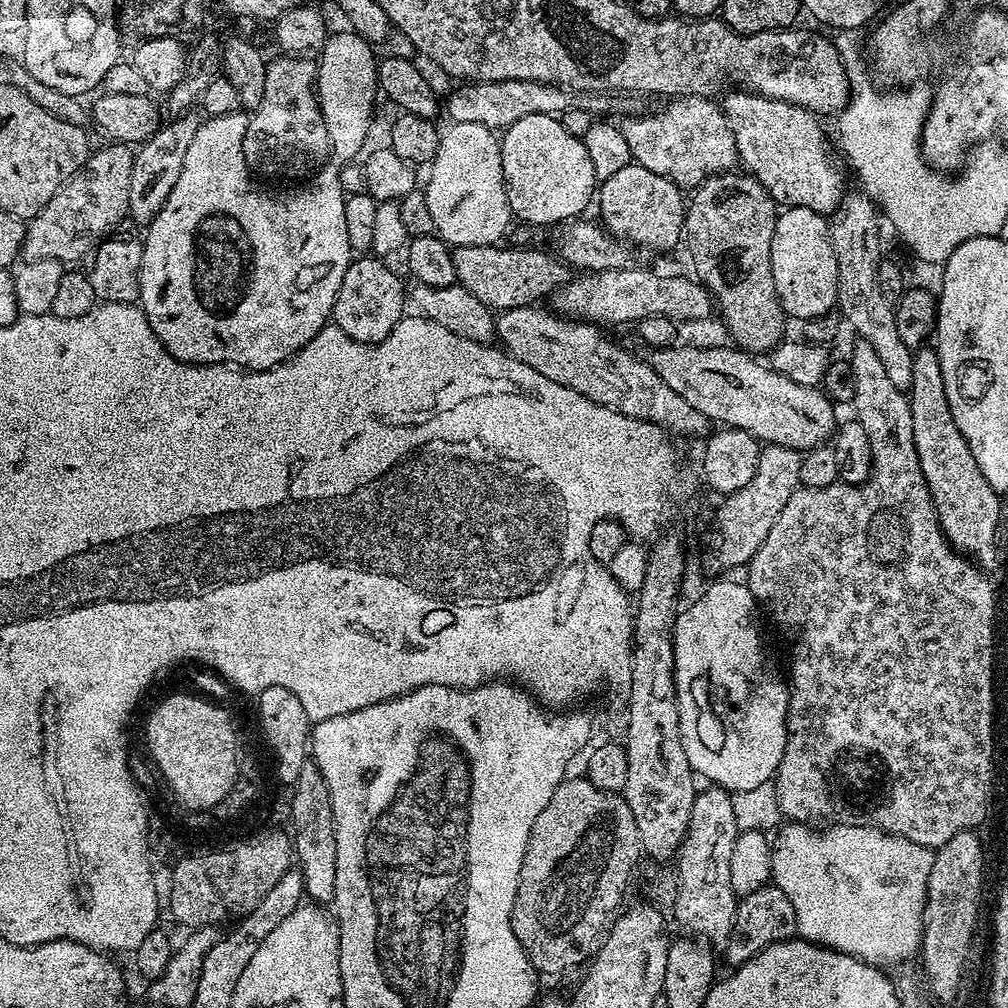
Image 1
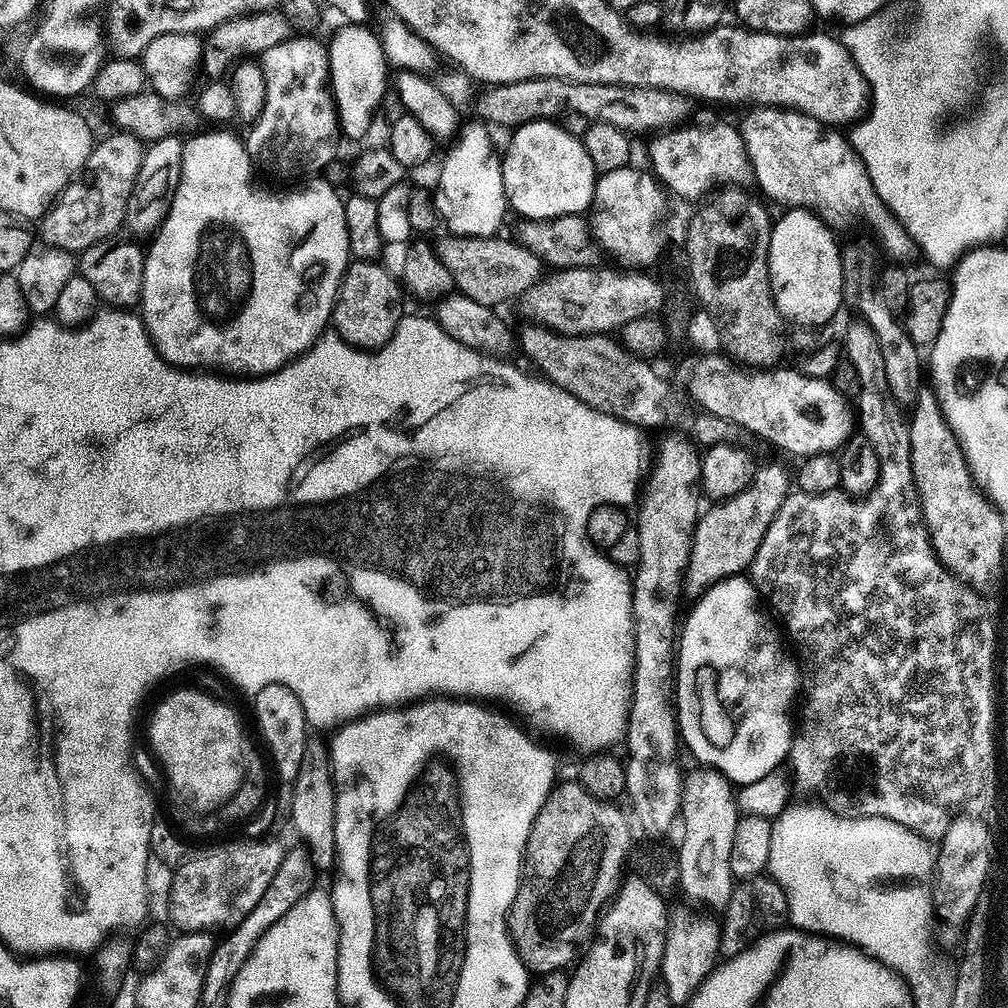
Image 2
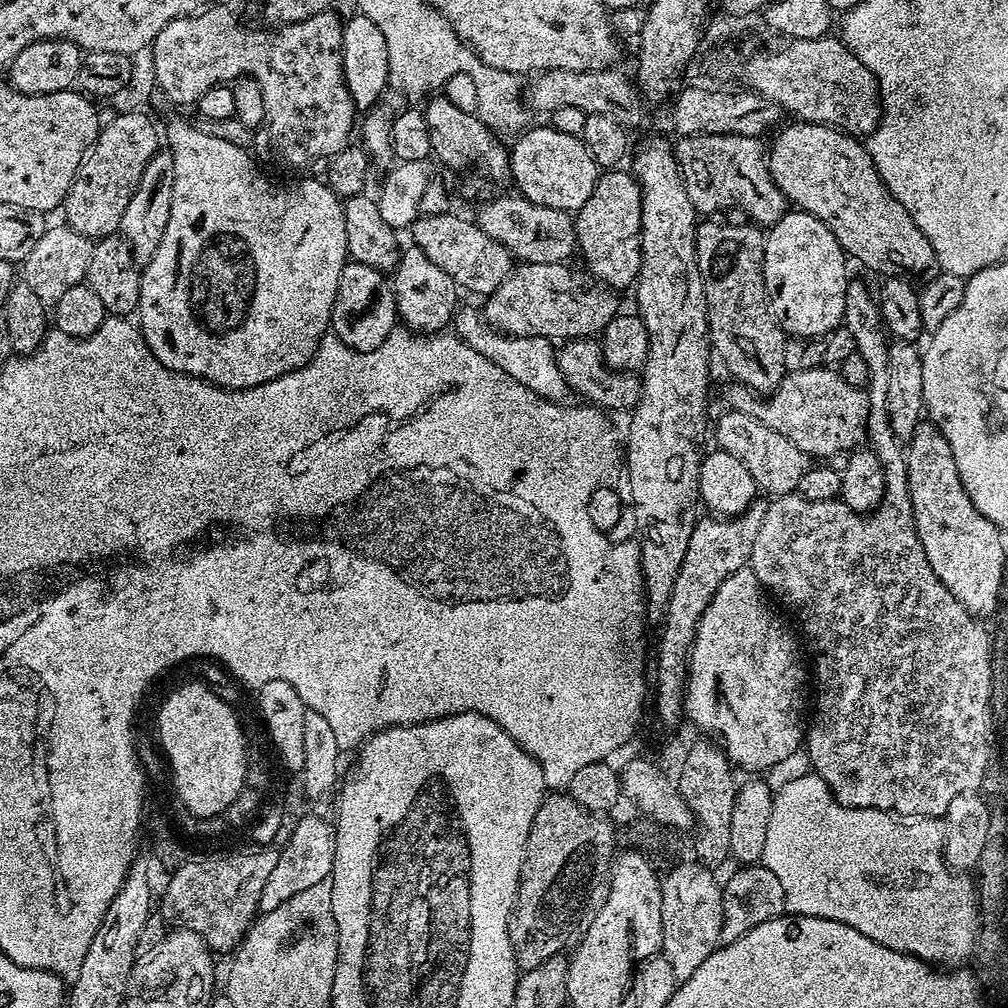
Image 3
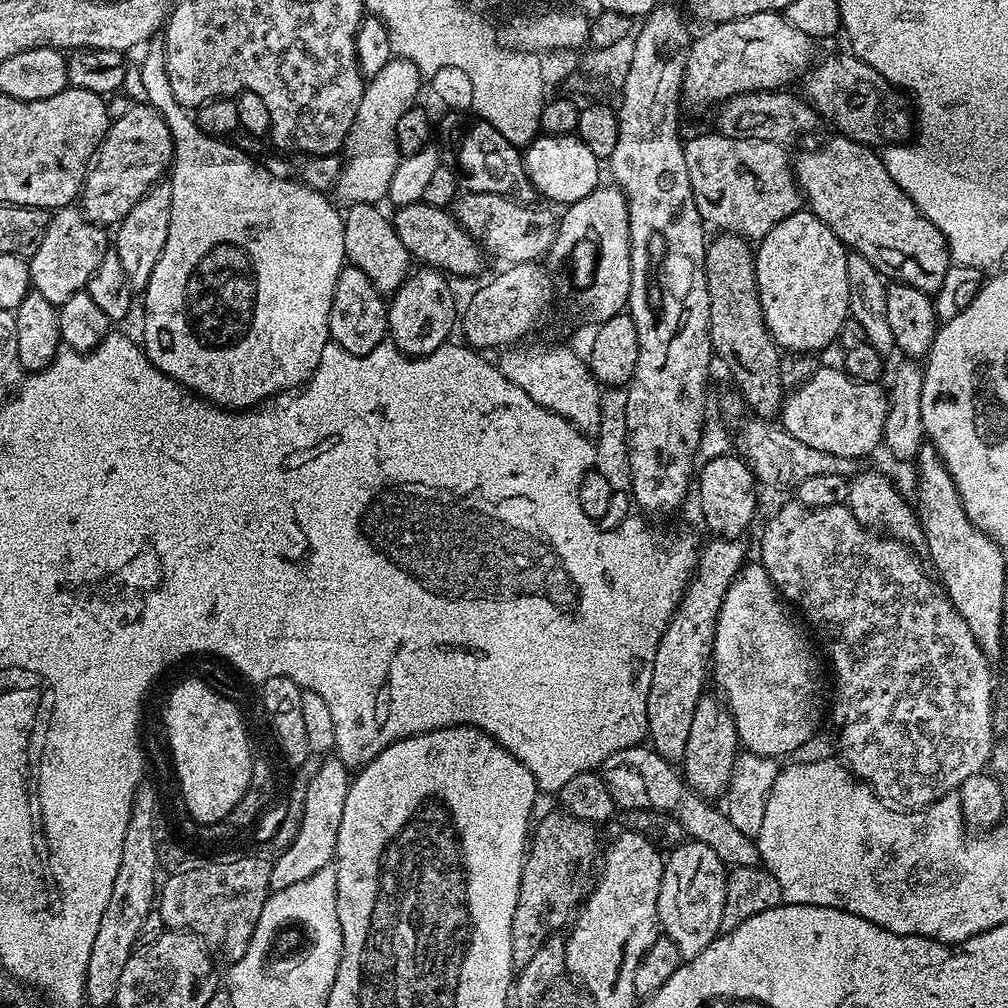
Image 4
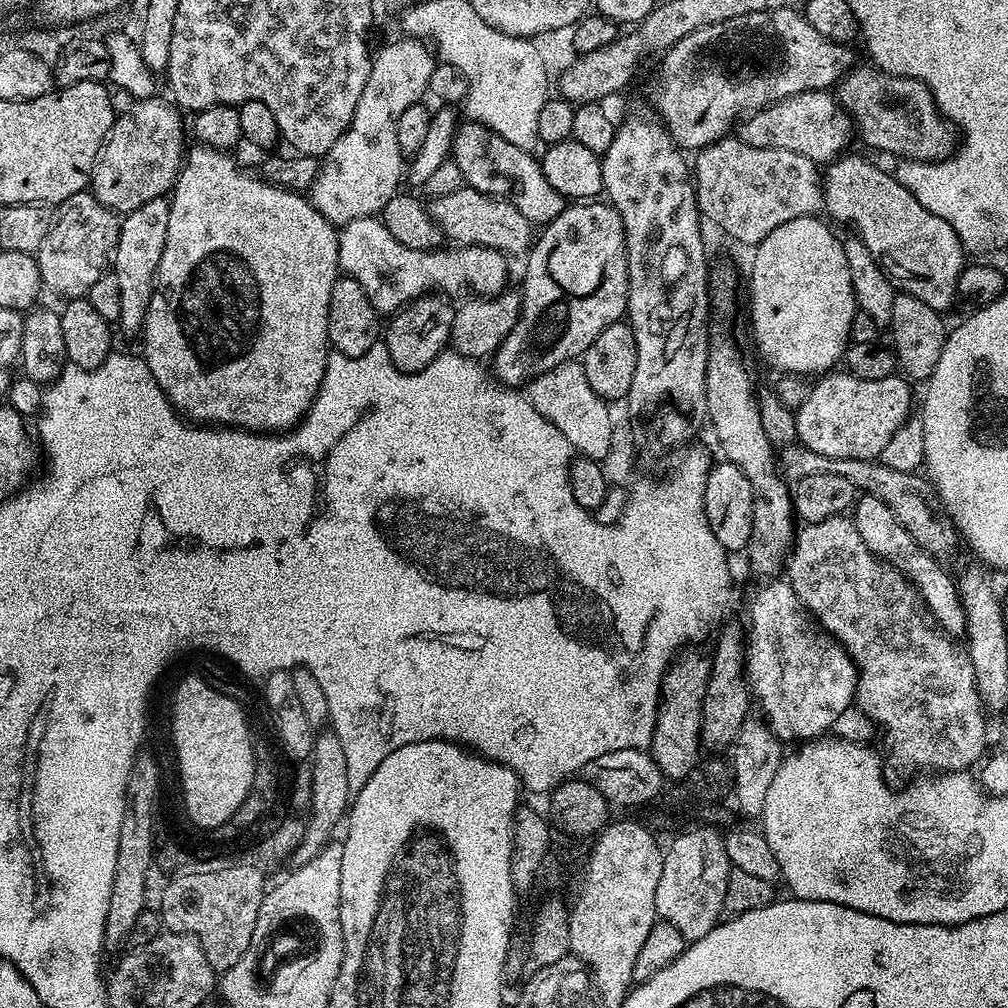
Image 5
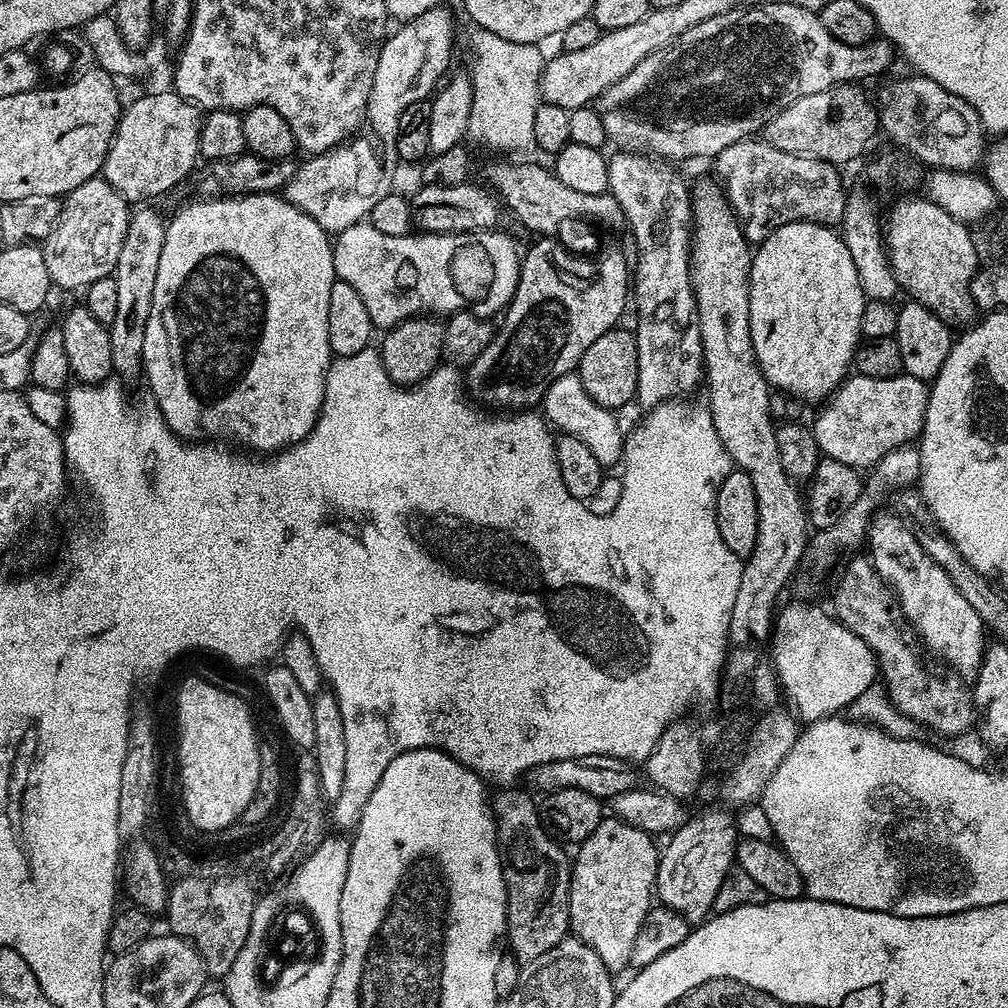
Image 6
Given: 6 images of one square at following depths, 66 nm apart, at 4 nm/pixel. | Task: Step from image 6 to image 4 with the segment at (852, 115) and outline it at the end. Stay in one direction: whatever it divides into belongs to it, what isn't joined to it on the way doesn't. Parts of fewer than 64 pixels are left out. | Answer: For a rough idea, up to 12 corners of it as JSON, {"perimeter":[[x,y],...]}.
{"perimeter":[[792,90],[750,92],[715,109],[715,131],[785,146],[821,117]]}

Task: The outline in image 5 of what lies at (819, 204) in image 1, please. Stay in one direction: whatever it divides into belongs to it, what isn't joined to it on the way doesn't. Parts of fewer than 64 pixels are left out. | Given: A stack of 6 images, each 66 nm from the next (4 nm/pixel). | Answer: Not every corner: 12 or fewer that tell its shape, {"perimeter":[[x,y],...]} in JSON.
{"perimeter":[[845,154],[823,173],[827,215],[901,293],[966,249],[899,179]]}

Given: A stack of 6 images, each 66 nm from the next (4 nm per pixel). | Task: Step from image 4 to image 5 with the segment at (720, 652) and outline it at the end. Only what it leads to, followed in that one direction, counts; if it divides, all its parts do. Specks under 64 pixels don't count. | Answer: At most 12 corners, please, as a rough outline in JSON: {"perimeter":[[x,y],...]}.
{"perimeter":[[787,579],[749,598],[746,668],[781,742],[823,737],[856,663]]}

